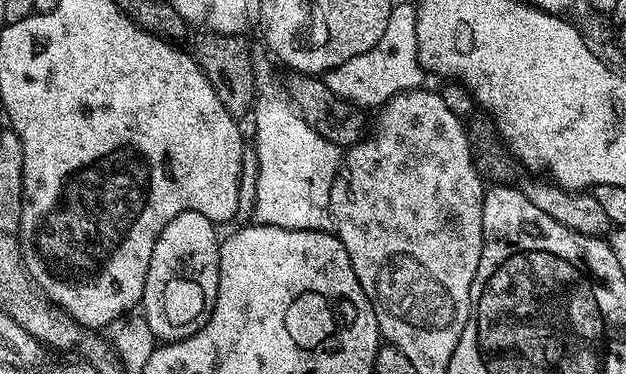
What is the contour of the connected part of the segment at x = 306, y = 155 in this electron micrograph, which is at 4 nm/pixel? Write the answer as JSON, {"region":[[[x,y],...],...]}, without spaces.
{"region":[[[255,54],[254,90],[256,98],[252,108],[254,119],[254,155],[258,158],[258,176],[254,179],[254,223],[263,223],[269,227],[279,227],[289,231],[330,231],[330,194],[340,175],[340,148],[332,145],[304,117],[294,105],[291,92],[282,88],[280,80],[270,68],[272,59],[269,54]]]}

